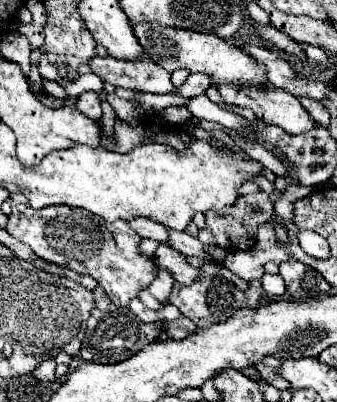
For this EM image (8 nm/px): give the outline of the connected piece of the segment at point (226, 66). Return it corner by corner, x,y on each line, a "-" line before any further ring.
140,23
134,27
134,35
138,43
144,47
146,55
164,67
168,73
176,69
188,69
190,73
206,73
212,79
212,87
218,87
222,83
230,83
236,89
254,85
254,87
266,87
266,67
252,59
246,51
236,47
234,43
226,39
218,39
216,35
186,31
186,29
174,29
174,27
162,27
158,23

